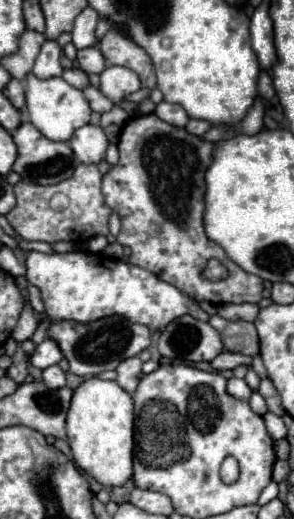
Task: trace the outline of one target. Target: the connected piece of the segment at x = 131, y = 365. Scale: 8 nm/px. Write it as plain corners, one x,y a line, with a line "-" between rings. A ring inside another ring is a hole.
138,356
134,358
126,358
126,362
120,362
118,368
118,384
128,390
128,392
134,392
138,382
140,382
140,376
142,376
142,360

